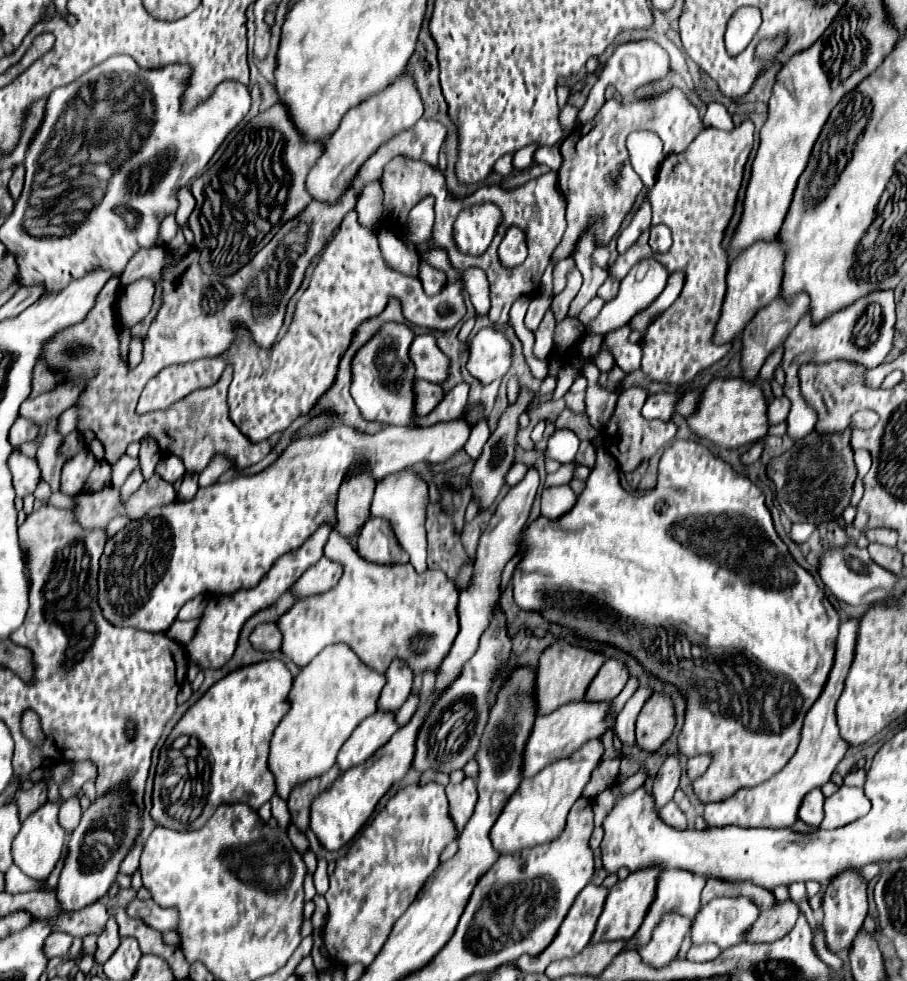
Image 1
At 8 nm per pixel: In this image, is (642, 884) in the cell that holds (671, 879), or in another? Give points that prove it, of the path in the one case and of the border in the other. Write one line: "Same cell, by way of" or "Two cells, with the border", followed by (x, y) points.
Two cells, with the border (626, 941), (635, 936), (641, 924), (643, 924), (644, 917), (647, 915), (652, 901), (655, 899), (656, 885), (662, 870)

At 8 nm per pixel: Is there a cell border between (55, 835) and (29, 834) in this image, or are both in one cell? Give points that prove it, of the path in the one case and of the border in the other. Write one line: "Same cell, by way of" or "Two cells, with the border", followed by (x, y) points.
Same cell, by way of (42, 834)

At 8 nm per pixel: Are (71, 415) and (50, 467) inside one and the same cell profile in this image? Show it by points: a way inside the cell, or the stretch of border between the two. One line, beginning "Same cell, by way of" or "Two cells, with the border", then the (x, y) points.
Two cells, with the border (59, 417), (58, 429), (63, 436)

